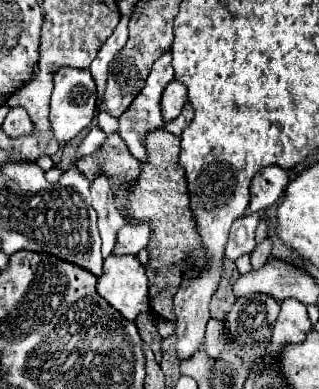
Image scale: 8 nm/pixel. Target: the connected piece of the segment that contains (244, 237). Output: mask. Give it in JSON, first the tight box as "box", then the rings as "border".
{"box":[226,214,260,260],"border":[[[246,214],[244,218],[238,218],[232,228],[230,228],[230,236],[228,236],[228,246],[226,246],[226,258],[230,260],[238,260],[244,254],[252,254],[256,248],[256,240],[254,240],[254,232],[258,226],[260,214]]]}

